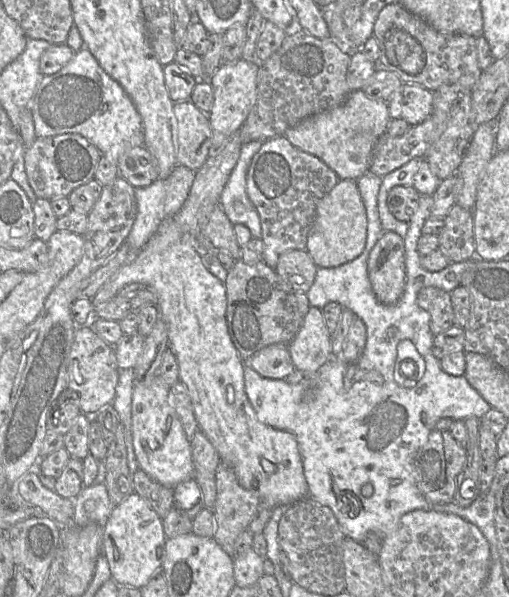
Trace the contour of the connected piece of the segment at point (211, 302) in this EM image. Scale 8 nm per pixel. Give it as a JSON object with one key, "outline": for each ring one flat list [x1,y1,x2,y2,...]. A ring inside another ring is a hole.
{"outline":[[173,217,164,219,137,255,121,267,97,292,92,299,94,308,114,298,124,286,130,283,143,284,156,295,159,317,165,322,168,330,168,348,176,357,179,381,187,387,199,429,218,452,220,461,234,470,239,484,258,495,261,507,274,509,282,505,292,505,309,497,302,457,295,435,261,423,245,392,244,362,233,344,226,321,225,285,202,264,200,255,192,248,187,236],[262,459,276,465,273,473,268,474,264,471,261,465]]}

